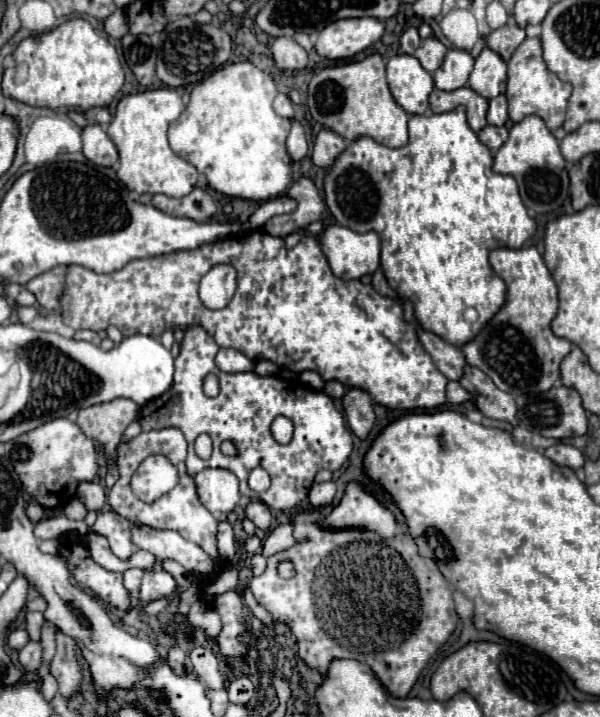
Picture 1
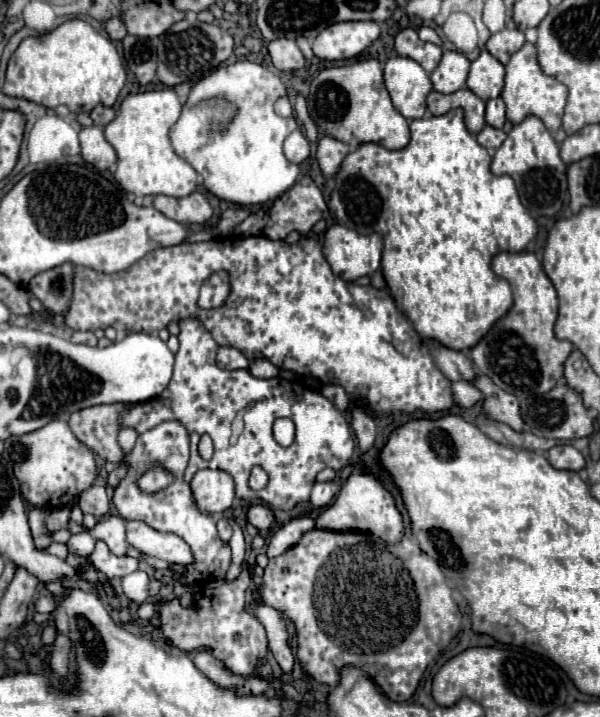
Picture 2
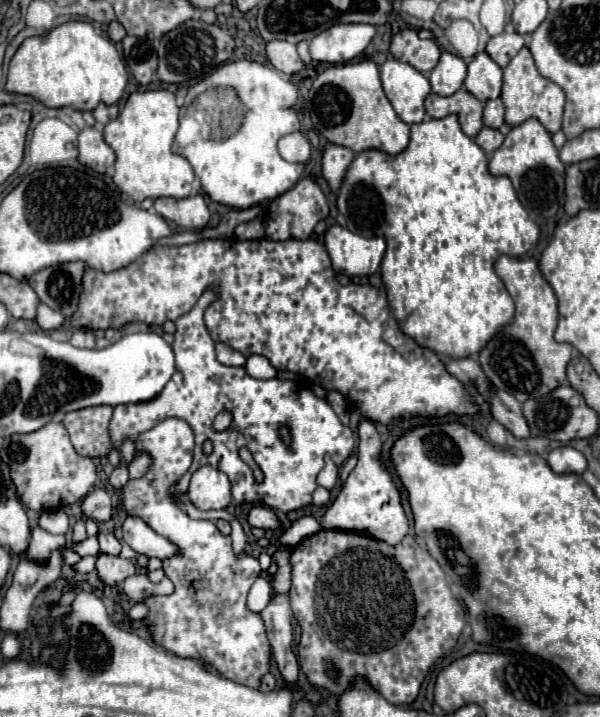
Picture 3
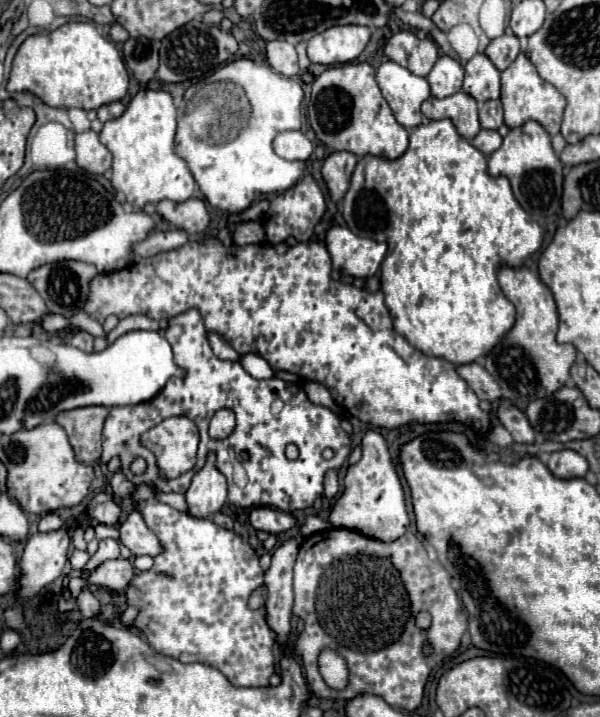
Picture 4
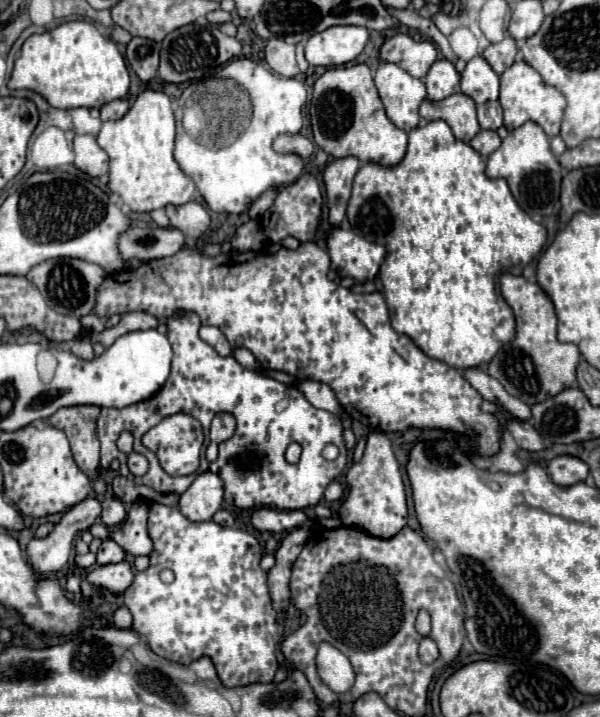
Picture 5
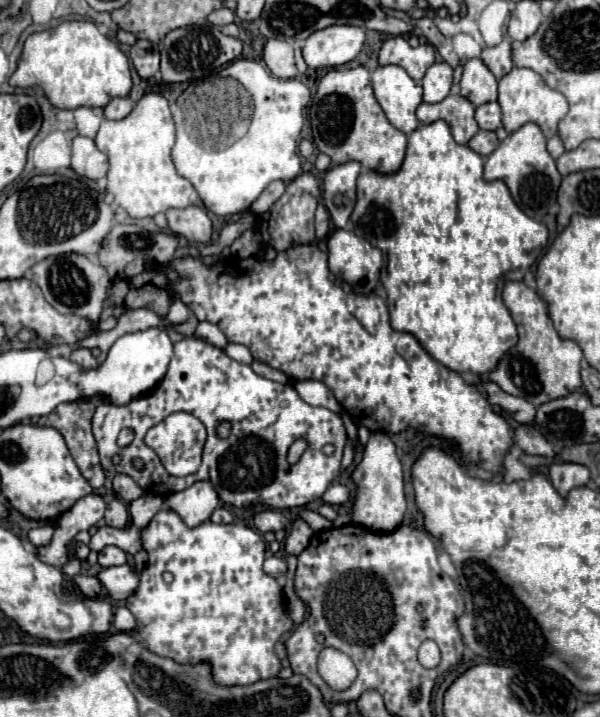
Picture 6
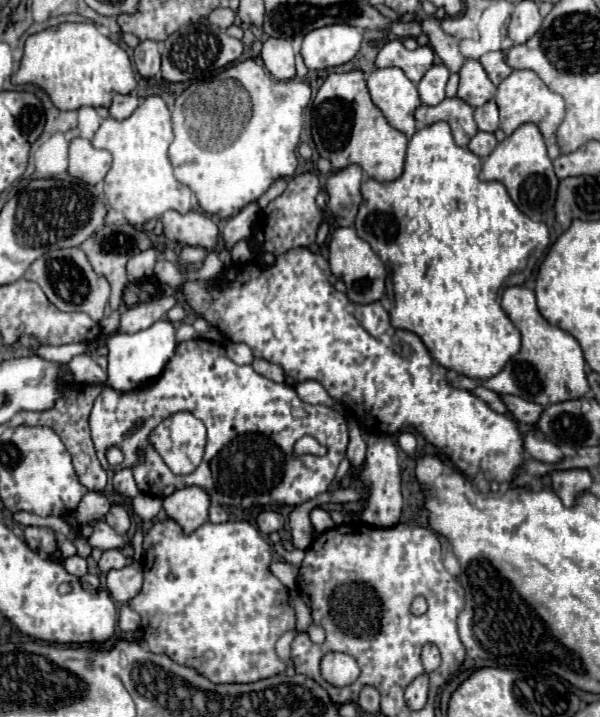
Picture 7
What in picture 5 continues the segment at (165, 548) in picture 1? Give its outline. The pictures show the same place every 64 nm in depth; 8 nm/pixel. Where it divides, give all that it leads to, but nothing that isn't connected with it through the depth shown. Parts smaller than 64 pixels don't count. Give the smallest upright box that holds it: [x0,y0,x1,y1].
[108,500,152,556]

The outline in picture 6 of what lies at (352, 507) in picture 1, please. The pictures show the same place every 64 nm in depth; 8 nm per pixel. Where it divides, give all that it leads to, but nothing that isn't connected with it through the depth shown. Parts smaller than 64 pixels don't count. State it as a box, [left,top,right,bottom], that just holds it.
[352,432,406,532]

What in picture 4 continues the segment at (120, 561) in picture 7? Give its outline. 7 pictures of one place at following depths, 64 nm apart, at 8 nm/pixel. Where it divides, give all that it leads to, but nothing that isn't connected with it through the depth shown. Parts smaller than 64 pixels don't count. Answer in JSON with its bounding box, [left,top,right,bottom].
[84,538,120,572]

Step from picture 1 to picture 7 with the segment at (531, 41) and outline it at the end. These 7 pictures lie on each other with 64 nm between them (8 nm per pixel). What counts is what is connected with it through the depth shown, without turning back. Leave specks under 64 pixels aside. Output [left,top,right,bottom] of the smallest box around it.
[496,70,564,140]

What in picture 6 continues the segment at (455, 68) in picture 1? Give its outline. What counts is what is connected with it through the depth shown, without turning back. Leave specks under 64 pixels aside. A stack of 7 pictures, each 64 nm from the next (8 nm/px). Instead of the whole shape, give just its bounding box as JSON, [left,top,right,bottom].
[422,62,452,104]

